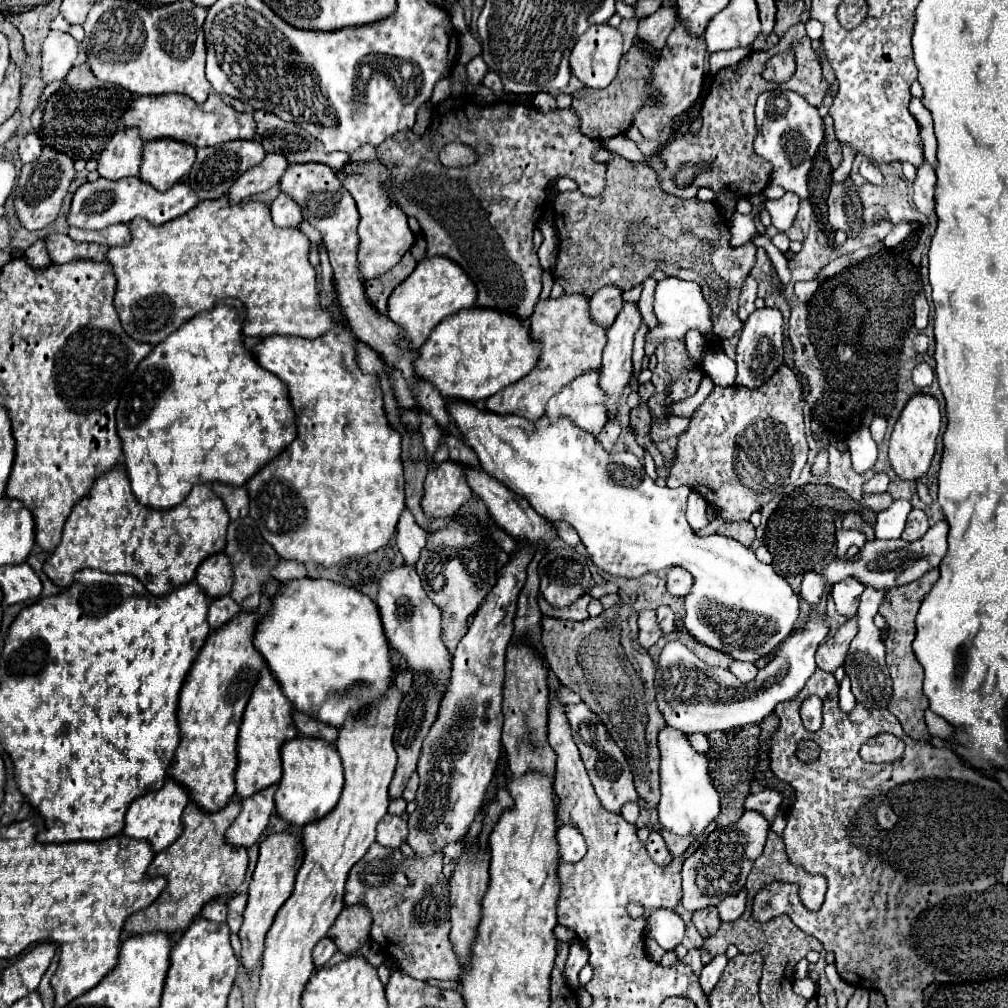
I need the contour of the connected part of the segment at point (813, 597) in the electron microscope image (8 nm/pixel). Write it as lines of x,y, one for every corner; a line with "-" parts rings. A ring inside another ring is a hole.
807,572
803,582
801,582
801,596
807,604
817,604
817,600
823,594
823,578
815,572

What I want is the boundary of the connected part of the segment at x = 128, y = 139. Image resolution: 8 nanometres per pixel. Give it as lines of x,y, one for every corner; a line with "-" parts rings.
123,128
115,132
99,156
99,174
109,180
137,176
143,162
143,144
145,140
137,128

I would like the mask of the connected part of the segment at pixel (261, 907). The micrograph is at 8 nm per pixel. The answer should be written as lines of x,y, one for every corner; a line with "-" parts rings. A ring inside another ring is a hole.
289,832
271,834
259,846
259,862
257,862
257,868
253,872
253,880
249,884
249,900
247,900
247,908
243,912
245,920
243,920
243,926
239,930
239,938
243,944
241,964
245,968
245,974
253,974
253,970
261,964
263,950
265,950
265,936
267,936
273,920
275,920
277,910
285,904
285,900
293,892
295,874
301,866
301,860
303,860
301,842

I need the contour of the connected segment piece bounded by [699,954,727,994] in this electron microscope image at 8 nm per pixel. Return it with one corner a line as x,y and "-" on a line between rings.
721,954
721,956
715,956
709,964
703,966
703,970
701,970
701,974
699,974
699,980
701,980
701,986
705,988
705,994
709,994
711,986
717,984
721,972
725,970
725,964
727,964
727,956

